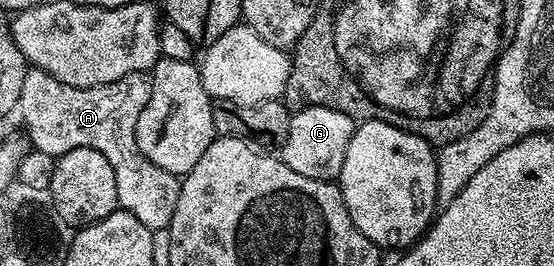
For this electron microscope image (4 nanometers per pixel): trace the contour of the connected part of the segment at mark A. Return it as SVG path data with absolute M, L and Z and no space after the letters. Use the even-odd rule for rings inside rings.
M28 67L25 82L21 82L17 116L23 119L27 127L25 134L36 152L58 158L69 150L88 148L105 154L109 166L113 166L113 178L117 178L119 208L145 222L147 228L168 229L173 210L177 210L180 177L161 170L161 166L153 166L153 162L141 154L135 137L137 118L141 118L150 93L150 79L142 72L134 72L105 86L78 88L57 82L57 78L45 74L45 70Z

